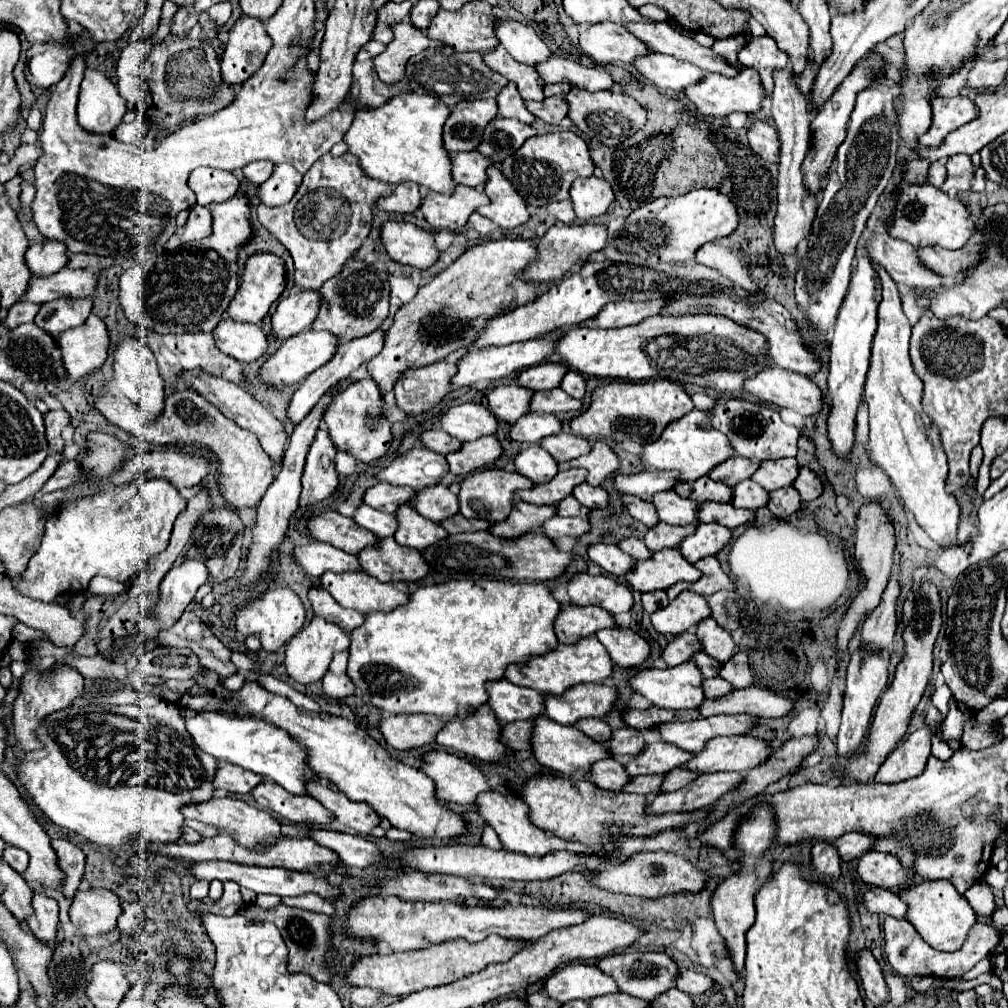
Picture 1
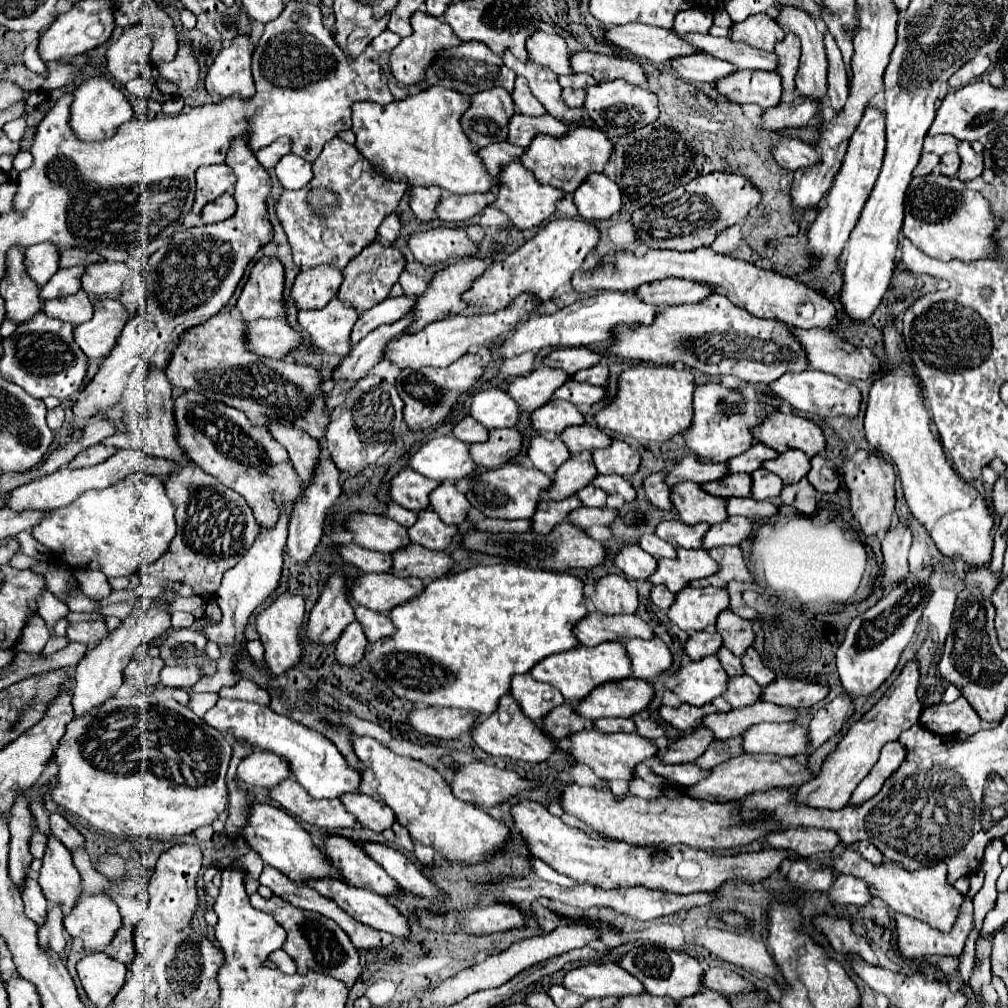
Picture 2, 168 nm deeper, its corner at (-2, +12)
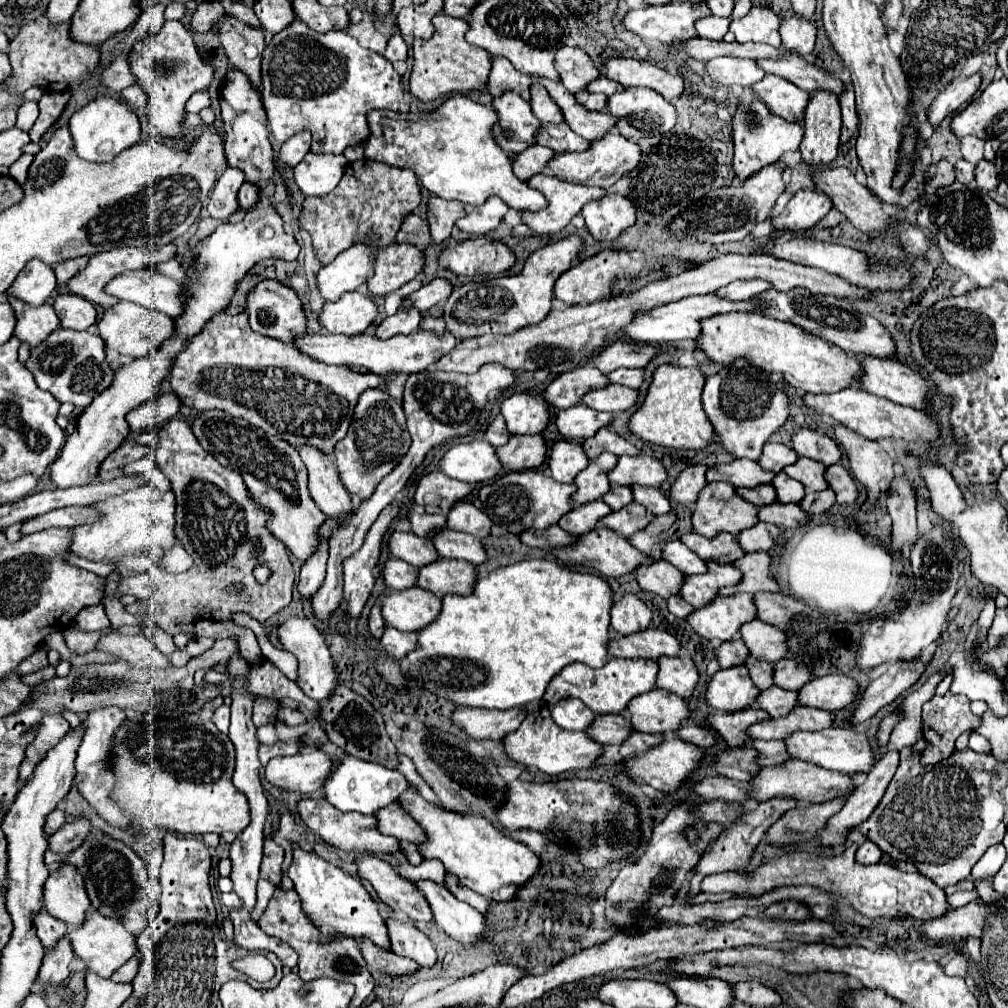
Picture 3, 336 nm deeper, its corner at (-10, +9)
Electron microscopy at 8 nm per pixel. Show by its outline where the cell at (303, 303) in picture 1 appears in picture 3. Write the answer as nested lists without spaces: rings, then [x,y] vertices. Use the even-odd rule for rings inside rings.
[[[371,241],[355,243],[337,255],[335,261],[323,265],[317,273],[317,287],[325,301],[335,301],[347,291],[359,289],[373,275],[373,259],[377,247]]]

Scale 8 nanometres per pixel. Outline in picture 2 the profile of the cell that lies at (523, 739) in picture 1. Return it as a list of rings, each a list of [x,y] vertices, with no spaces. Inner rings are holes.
[[[569,702],[553,708],[549,714],[543,716],[541,720],[541,728],[545,734],[549,734],[553,740],[563,740],[565,736],[585,730],[585,728],[593,728],[593,720],[585,720],[581,716],[577,716],[571,708]]]

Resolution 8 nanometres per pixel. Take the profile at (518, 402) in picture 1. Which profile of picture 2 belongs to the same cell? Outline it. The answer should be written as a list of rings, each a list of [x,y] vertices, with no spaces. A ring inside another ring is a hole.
[[[539,366],[537,370],[517,376],[509,386],[507,394],[517,402],[517,406],[525,412],[533,412],[541,404],[547,404],[553,396],[553,390],[559,388],[569,376],[555,368]]]

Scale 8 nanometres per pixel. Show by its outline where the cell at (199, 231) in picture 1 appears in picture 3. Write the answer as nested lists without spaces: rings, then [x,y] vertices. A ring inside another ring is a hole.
[[[245,181],[239,191],[239,207],[247,209],[247,207],[253,207],[257,201],[259,201],[259,187]]]

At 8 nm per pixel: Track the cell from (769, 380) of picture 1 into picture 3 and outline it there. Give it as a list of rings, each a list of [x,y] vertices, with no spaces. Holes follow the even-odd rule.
[[[849,387],[837,393],[821,393],[821,395],[803,395],[803,403],[817,413],[829,415],[835,421],[843,423],[845,427],[857,431],[867,439],[903,439],[903,441],[939,441],[939,425],[927,415],[911,407],[897,405],[883,397],[871,395],[863,389]]]

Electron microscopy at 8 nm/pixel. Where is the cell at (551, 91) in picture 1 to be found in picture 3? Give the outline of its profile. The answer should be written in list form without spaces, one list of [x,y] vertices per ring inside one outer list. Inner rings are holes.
[[[599,77],[599,79],[595,79],[593,83],[589,83],[589,87],[587,87],[591,93],[605,93],[605,95],[613,95],[613,93],[617,93],[617,91],[621,91],[623,89],[623,85],[621,83],[617,83],[617,81],[613,81],[613,79],[607,79],[607,77]]]

